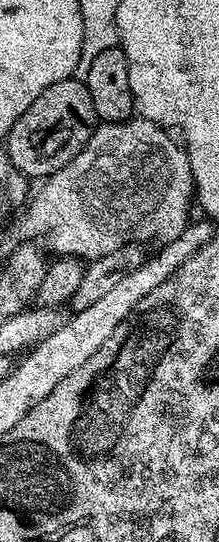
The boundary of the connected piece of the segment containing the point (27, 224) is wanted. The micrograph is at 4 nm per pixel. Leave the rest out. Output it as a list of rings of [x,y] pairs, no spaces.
[[[131,118],[124,122],[116,122],[115,124],[99,123],[94,129],[94,133],[88,138],[86,145],[80,150],[80,154],[76,154],[76,158],[72,158],[72,162],[68,162],[68,166],[64,166],[60,170],[56,170],[52,175],[45,177],[41,181],[42,189],[38,193],[29,197],[28,203],[25,205],[24,211],[21,213],[22,221],[18,224],[18,232],[22,238],[34,238],[30,236],[38,236],[41,232],[46,232],[46,244],[54,251],[55,257],[59,256],[76,256],[83,262],[89,262],[97,259],[98,256],[104,255],[107,246],[118,246],[123,243],[124,238],[129,238],[134,242],[145,242],[144,240],[158,240],[157,242],[165,242],[176,238],[181,232],[187,231],[190,220],[190,204],[192,208],[192,197],[195,195],[194,179],[192,178],[192,170],[190,163],[186,157],[186,149],[177,139],[174,140],[169,131],[163,128],[161,124],[153,124],[151,120],[141,118]]]

